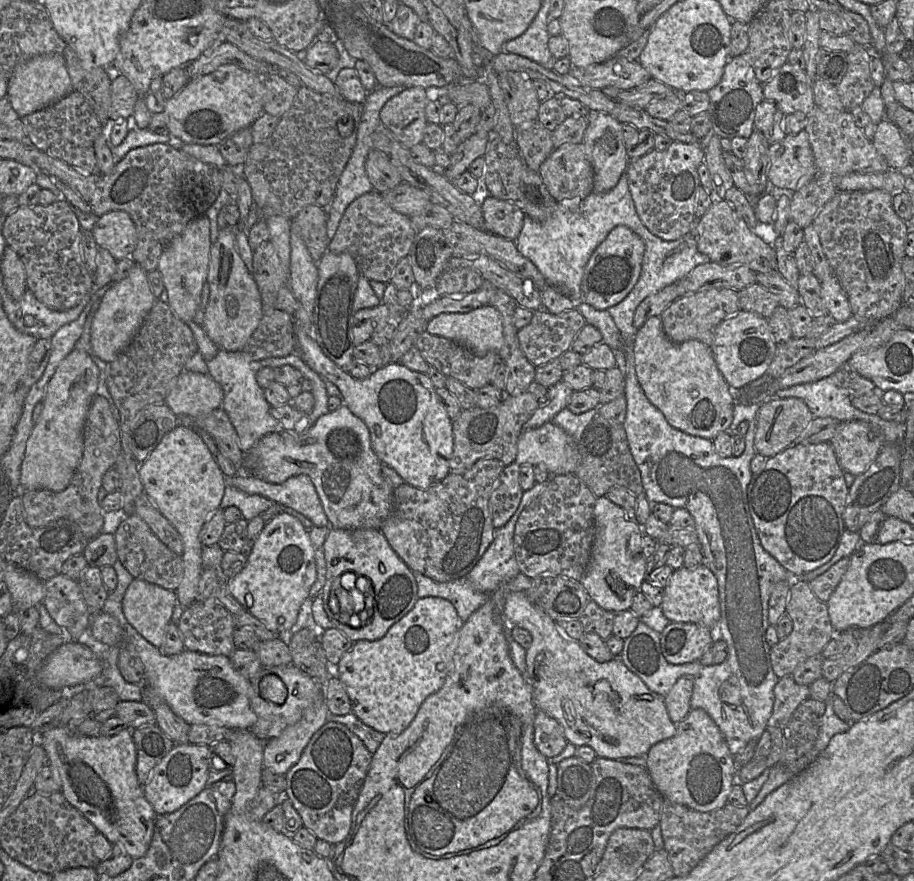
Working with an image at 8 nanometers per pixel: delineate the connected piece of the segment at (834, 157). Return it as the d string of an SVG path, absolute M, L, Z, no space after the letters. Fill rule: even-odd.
M814 108L806 117L804 129L809 137L816 173L807 183L791 193L789 220L802 229L812 225L816 214L838 192L839 180L849 173L884 173L890 170L885 158L856 127L849 110L825 111Z

